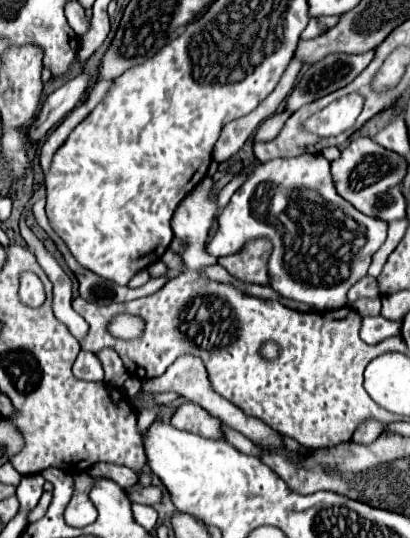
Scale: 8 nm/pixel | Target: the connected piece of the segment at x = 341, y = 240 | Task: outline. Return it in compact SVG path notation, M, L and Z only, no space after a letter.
M320 153L256 165L250 179L222 209L222 221L218 215L218 225L218 233L206 245L210 255L234 255L254 239L270 239L270 287L282 297L314 305L320 311L346 305L348 289L366 275L372 255L388 233L386 221L366 217L336 193L330 161Z

